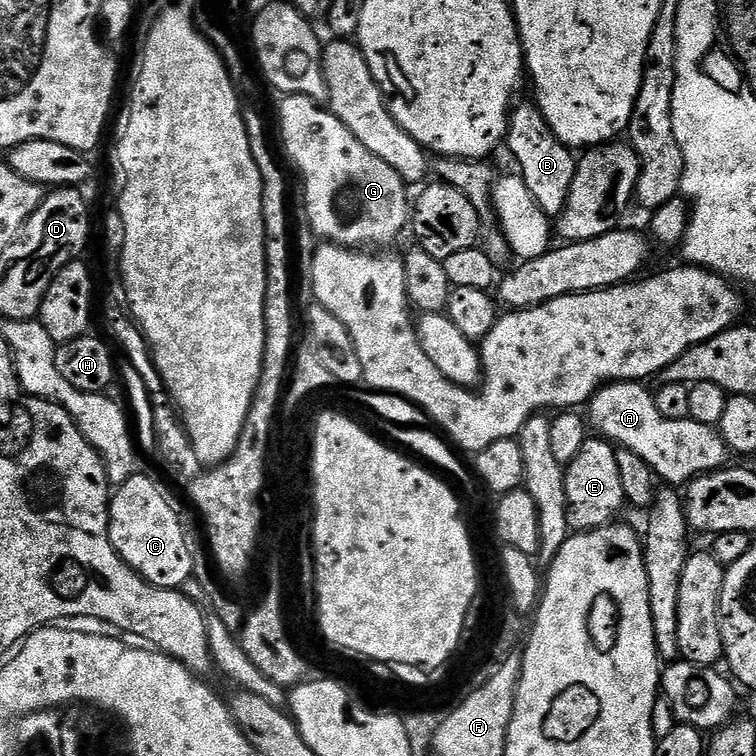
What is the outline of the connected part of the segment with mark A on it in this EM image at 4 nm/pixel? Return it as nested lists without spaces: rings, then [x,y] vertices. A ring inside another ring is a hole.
[[[617,380],[599,388],[586,408],[591,427],[595,431],[597,428],[603,439],[623,451],[638,454],[638,458],[642,458],[642,462],[646,462],[646,466],[650,466],[668,486],[687,486],[694,477],[705,476],[729,463],[726,442],[713,425],[694,422],[691,418],[662,418],[662,414],[658,414],[655,395],[644,388],[647,387],[643,383],[634,380]]]

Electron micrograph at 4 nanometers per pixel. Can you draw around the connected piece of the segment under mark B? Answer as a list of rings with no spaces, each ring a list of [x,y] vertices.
[[[535,103],[519,104],[511,109],[508,117],[506,148],[516,155],[516,164],[520,167],[518,175],[531,190],[541,210],[549,218],[559,217],[564,211],[570,186],[574,182],[577,157],[573,149],[567,148],[554,134],[554,130],[550,130],[546,118]]]

